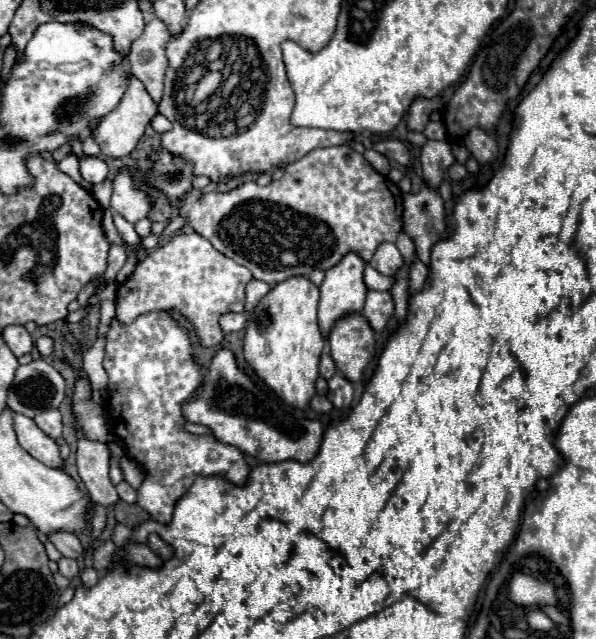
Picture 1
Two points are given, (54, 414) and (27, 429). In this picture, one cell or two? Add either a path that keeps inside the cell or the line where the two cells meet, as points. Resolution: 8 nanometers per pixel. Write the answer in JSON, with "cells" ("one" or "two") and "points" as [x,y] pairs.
{"cells":"two","points":[[33,418],[36,425],[44,433],[47,433],[52,439],[56,440]]}

